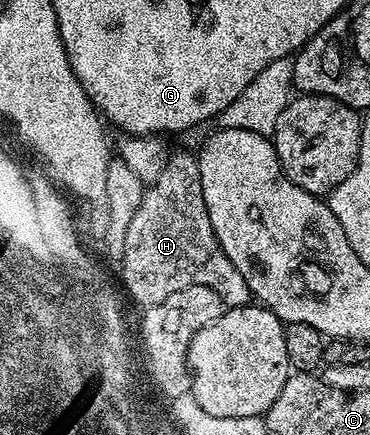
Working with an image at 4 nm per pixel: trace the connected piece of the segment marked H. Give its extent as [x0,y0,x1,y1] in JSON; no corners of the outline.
[118,151,253,308]

